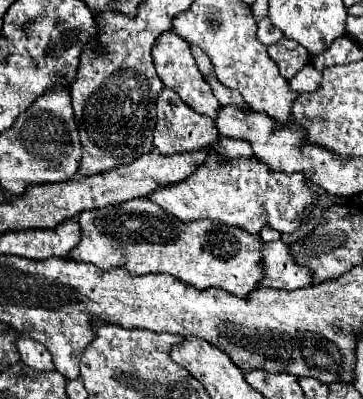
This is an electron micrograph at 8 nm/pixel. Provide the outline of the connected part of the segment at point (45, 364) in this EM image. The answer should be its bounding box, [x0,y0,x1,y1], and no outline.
[19,336,53,370]

